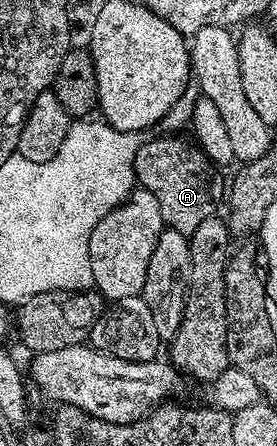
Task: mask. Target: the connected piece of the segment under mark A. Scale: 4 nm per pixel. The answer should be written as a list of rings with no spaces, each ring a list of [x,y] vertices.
[[[161,136],[165,138],[153,138],[142,141],[141,147],[135,152],[135,176],[140,189],[151,192],[155,200],[159,200],[159,212],[163,216],[168,229],[183,235],[190,235],[203,224],[203,220],[214,217],[217,201],[222,201],[223,186],[217,183],[218,167],[210,162],[208,156],[185,136]]]

